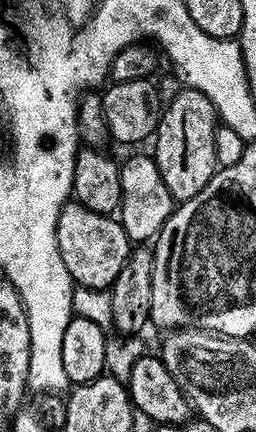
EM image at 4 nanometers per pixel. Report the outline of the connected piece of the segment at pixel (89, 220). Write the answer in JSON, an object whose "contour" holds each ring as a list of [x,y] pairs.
{"contour":[[[75,201],[65,203],[58,213],[56,240],[58,253],[62,253],[62,261],[66,261],[73,284],[89,287],[90,290],[111,288],[118,273],[122,273],[122,265],[126,265],[128,260],[130,241],[119,218],[88,211]]]}

